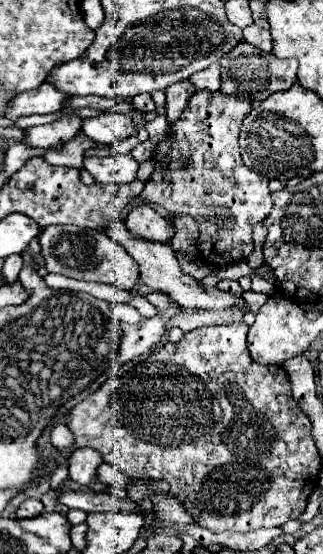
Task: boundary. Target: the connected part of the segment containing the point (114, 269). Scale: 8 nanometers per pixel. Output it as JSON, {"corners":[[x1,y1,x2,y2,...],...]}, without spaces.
{"corners":[[48,226,40,234,46,270,76,280,104,282,122,290,132,290,138,282,138,266,132,256,102,230,84,230,78,226]]}

